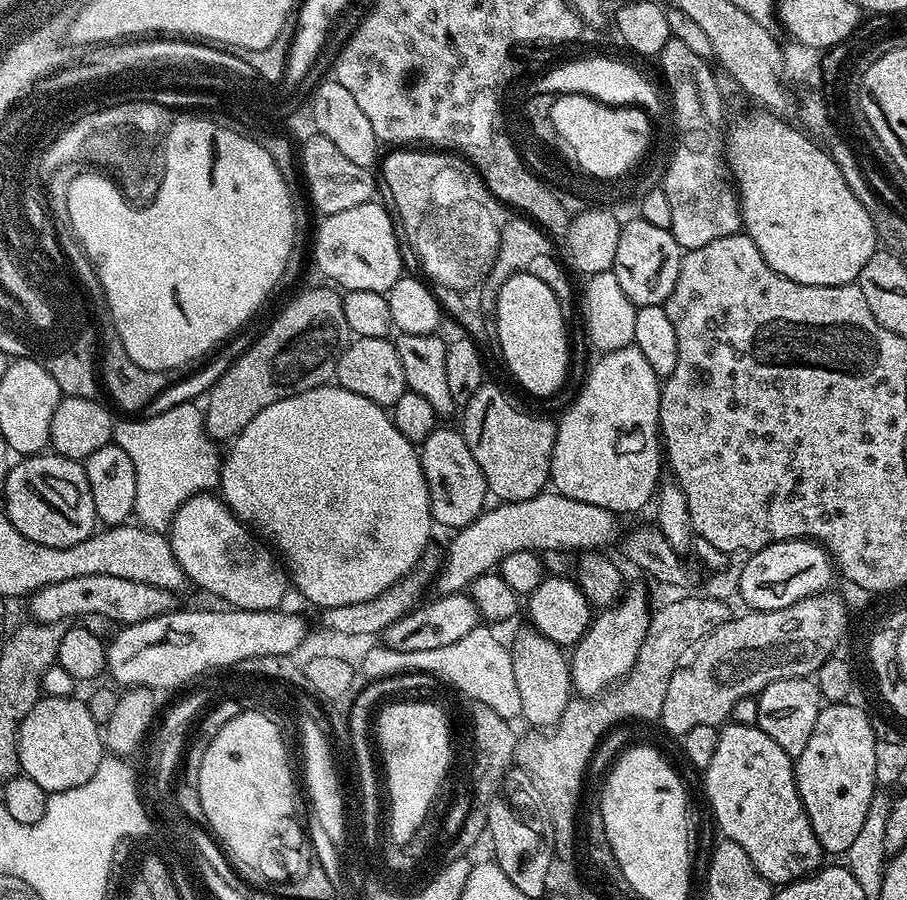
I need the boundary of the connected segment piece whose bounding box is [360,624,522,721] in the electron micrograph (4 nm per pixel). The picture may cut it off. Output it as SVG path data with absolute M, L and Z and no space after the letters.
M479 624L470 630L464 638L433 650L391 651L389 647L377 646L366 655L361 664L360 674L370 680L380 680L394 672L424 672L432 674L454 686L473 703L490 706L496 714L501 714L508 721L520 716L522 698L519 697L515 684L511 649L489 629L486 624Z

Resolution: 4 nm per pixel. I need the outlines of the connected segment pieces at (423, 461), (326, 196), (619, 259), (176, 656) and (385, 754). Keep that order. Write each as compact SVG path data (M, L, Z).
M438 426L430 438L419 445L420 465L426 478L426 486L430 494L430 510L433 521L444 528L459 530L479 518L485 511L484 499L489 499L488 484L484 481L478 462L474 462L474 454L470 454L470 446L466 446L463 431Z
M312 134L312 137L301 147L298 152L298 160L302 165L302 180L308 183L308 192L312 195L312 204L320 211L320 214L329 216L338 214L338 210L350 210L350 206L362 206L373 203L378 188L378 180L369 169L350 162L330 138L319 134Z
M628 218L620 226L618 250L614 253L611 272L618 278L622 290L626 290L626 298L630 298L633 304L663 305L674 290L674 282L678 282L681 255L682 249L669 229L650 226L650 222L639 218Z
M229 607L224 611L228 612L177 610L121 627L107 645L107 675L124 688L180 688L195 676L203 677L212 665L227 666L253 653L290 654L310 633L310 626L302 617L285 610L251 612Z
M404 702L388 704L381 710L380 717L375 717L374 736L376 732L376 738L374 737L374 740L376 744L380 743L380 756L384 759L382 780L390 792L391 800L393 800L394 810L390 812L390 820L396 840L408 840L414 836L414 828L422 823L420 819L422 809L427 808L430 795L436 792L440 780L445 776L447 771L446 752L448 750L448 736L444 736L445 727L442 713L437 711L432 702L414 706L408 706Z

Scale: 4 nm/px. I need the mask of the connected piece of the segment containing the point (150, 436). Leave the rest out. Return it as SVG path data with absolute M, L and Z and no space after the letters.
M189 402L187 404L179 404L170 410L166 410L162 414L154 414L153 416L145 415L143 418L128 418L125 424L117 423L114 428L114 443L122 450L126 450L127 456L130 457L130 462L134 462L134 474L138 482L138 494L136 495L136 511L134 513L135 519L139 521L145 528L150 528L156 532L163 533L165 530L171 529L172 520L178 514L178 510L182 505L192 496L199 496L201 494L208 494L219 485L220 482L220 466L222 463L222 452L219 452L217 441L209 436L208 431L204 428L204 413L199 407L195 408L195 403Z

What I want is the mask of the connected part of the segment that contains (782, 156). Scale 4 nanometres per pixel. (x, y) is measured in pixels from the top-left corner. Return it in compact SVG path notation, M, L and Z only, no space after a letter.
M755 110L749 116L740 116L726 128L726 163L729 173L736 185L737 193L740 197L740 219L743 231L758 246L762 258L766 258L768 265L776 271L779 276L790 278L799 284L813 284L814 286L830 286L831 284L851 284L859 281L862 266L870 262L870 258L878 251L878 239L874 222L870 214L863 208L858 199L850 192L850 187L846 186L846 181L842 176L838 166L830 159L827 153L812 139L805 135L799 127L791 128L787 119L774 115L767 110Z

